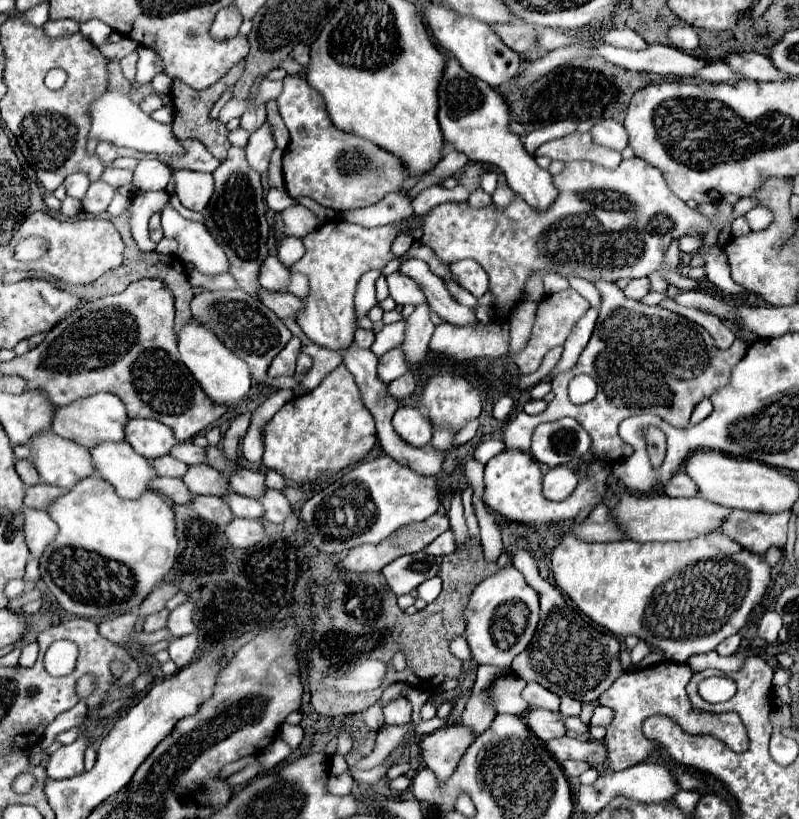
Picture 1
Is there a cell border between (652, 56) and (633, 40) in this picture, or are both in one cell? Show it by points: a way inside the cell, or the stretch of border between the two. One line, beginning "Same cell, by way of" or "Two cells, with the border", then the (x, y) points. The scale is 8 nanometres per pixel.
Two cells, with the border (600, 41), (623, 49), (630, 50), (645, 50), (647, 45)

